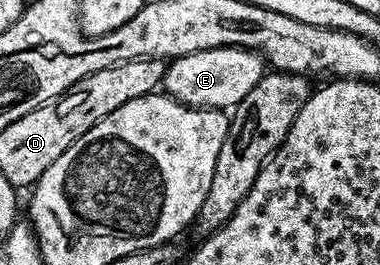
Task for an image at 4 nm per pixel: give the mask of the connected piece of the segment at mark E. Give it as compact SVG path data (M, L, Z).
M241 46L207 48L203 52L191 52L172 59L165 68L163 90L185 106L228 111L236 108L266 73L267 63L255 50L244 50Z

